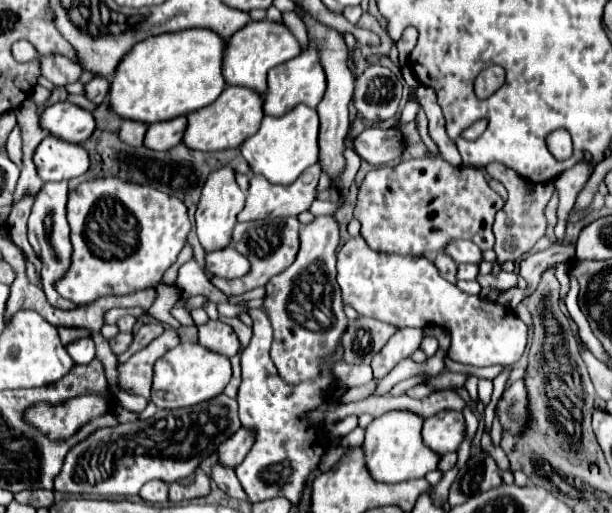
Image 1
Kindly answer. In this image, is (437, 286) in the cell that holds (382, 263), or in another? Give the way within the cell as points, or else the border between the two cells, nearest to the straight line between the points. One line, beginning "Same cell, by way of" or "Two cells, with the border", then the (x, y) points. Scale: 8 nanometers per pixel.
Same cell, by way of (409, 278)

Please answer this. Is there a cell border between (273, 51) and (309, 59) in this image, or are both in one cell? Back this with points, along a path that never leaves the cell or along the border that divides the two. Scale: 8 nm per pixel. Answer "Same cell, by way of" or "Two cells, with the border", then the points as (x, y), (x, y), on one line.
Two cells, with the border (263, 94), (267, 91), (268, 73), (278, 65), (299, 57), (303, 49)

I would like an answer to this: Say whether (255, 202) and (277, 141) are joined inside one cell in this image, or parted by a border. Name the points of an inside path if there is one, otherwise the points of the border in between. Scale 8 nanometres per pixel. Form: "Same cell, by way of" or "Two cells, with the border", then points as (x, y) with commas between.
Two cells, with the border (251, 174), (264, 176), (273, 184), (289, 185), (296, 181), (306, 169), (314, 165)

